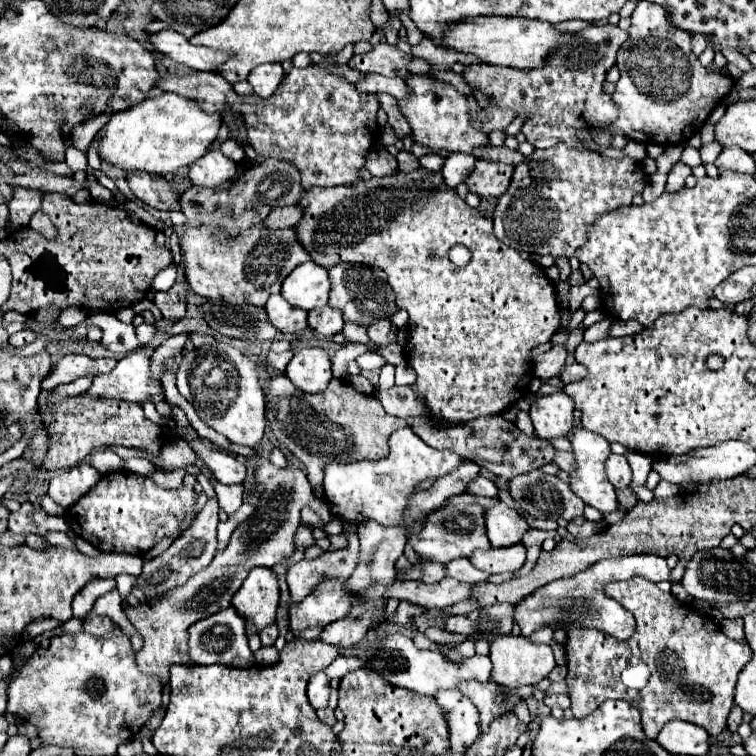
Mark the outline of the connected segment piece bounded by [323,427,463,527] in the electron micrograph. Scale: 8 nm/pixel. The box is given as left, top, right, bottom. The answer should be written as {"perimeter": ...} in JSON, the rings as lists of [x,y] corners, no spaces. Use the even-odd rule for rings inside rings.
{"perimeter":[[[409,427],[397,429],[389,437],[389,455],[381,461],[355,461],[355,463],[327,463],[323,467],[323,501],[329,505],[331,513],[355,525],[363,521],[377,521],[385,527],[395,527],[405,523],[405,509],[409,505],[409,497],[417,493],[419,483],[429,477],[443,477],[461,465],[463,457],[445,449],[433,449],[423,443]]]}

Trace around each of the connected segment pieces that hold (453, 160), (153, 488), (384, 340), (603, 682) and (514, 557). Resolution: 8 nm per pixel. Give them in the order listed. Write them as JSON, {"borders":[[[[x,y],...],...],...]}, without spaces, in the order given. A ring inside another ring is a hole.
{"borders":[[[[463,153],[449,155],[441,169],[441,175],[443,175],[443,181],[447,183],[447,187],[457,187],[459,183],[463,183],[469,177],[473,165],[475,165],[473,155],[463,155]]],[[[117,471],[103,475],[95,489],[89,489],[75,505],[65,509],[63,517],[77,537],[89,541],[99,551],[143,555],[163,537],[177,529],[183,533],[191,525],[193,517],[187,517],[187,509],[193,507],[195,501],[195,489],[187,489],[185,485],[167,491],[157,487],[149,477],[131,471]]],[[[377,321],[375,325],[367,327],[367,335],[369,335],[371,343],[377,347],[377,353],[381,353],[391,343],[389,333],[391,333],[391,323],[389,321]]],[[[633,577],[627,581],[617,581],[609,583],[605,587],[605,595],[617,599],[627,611],[631,611],[637,617],[637,631],[629,641],[617,641],[615,637],[609,637],[605,633],[599,633],[595,629],[573,629],[569,631],[569,639],[565,645],[567,651],[567,687],[569,687],[569,697],[571,697],[571,711],[573,715],[587,717],[593,713],[595,707],[599,707],[607,699],[625,699],[627,703],[635,705],[641,711],[643,719],[643,731],[649,739],[655,739],[665,723],[671,719],[681,719],[689,721],[693,725],[703,727],[709,735],[719,735],[727,727],[727,715],[733,707],[733,695],[735,695],[735,683],[739,671],[751,661],[751,649],[747,641],[735,641],[729,639],[721,627],[709,617],[709,615],[699,615],[693,605],[685,605],[679,601],[673,593],[663,593],[657,589],[655,583],[643,579],[643,577]],[[631,659],[631,665],[647,665],[651,675],[649,681],[643,689],[627,689],[621,683],[621,671],[627,667]]],[[[521,543],[505,549],[487,549],[475,551],[469,559],[477,569],[487,573],[513,573],[525,563],[525,547]]]]}

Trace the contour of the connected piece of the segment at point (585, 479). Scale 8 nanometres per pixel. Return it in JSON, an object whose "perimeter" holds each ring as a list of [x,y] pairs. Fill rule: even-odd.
{"perimeter":[[[575,429],[569,439],[573,443],[573,455],[577,461],[577,471],[571,473],[571,491],[577,493],[587,505],[601,511],[601,515],[609,515],[617,511],[615,489],[605,477],[605,461],[611,455],[609,441],[605,437],[599,437],[599,433],[591,433],[587,429]]]}

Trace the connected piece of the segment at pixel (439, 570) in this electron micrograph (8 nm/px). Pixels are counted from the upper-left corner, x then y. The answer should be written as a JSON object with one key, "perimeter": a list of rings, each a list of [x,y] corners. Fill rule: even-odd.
{"perimeter":[[[423,563],[423,581],[425,583],[437,583],[441,577],[445,577],[445,565],[435,565],[435,563]]]}

